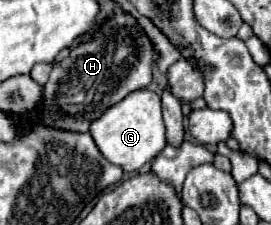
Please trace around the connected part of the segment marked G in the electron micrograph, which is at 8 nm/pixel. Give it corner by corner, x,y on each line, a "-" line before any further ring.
152,90
130,92
124,100
108,108
96,122
92,122
90,134
108,162
120,166
124,172
138,170
166,146
160,96

